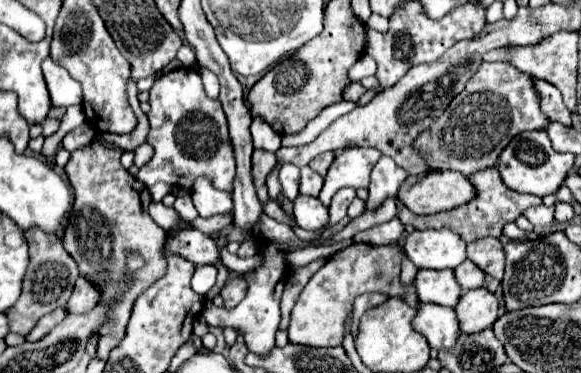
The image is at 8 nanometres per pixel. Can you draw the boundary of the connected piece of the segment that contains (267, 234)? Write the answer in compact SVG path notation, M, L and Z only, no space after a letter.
M262 214L262 220L260 220L258 230L260 230L260 234L262 234L264 238L268 238L268 240L272 240L272 242L290 244L290 246L294 246L294 248L298 248L298 250L310 246L308 242L300 240L300 238L286 226L286 224L280 224L280 222L272 220L272 218L266 216L266 214Z

